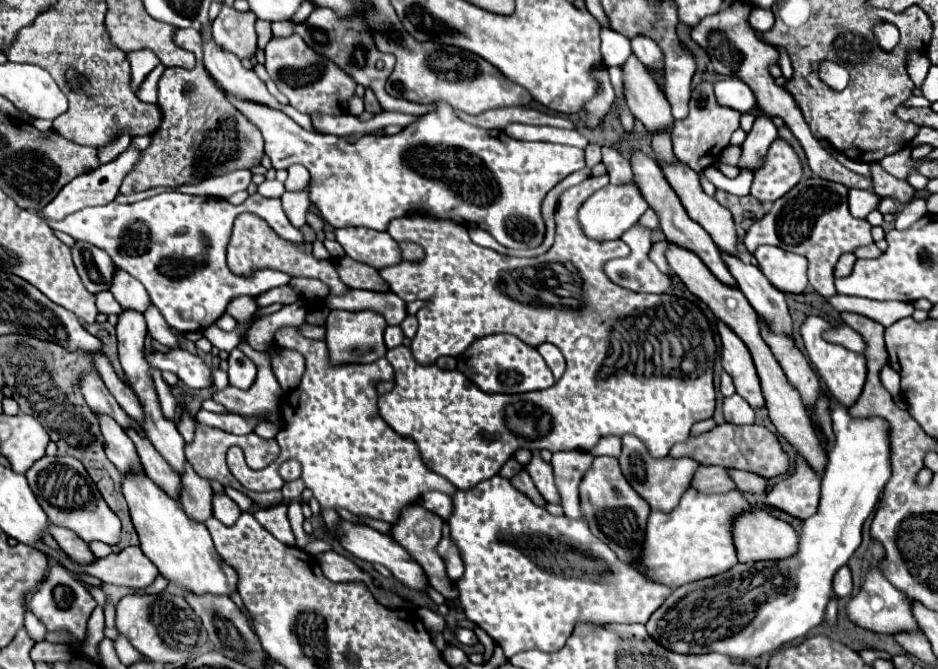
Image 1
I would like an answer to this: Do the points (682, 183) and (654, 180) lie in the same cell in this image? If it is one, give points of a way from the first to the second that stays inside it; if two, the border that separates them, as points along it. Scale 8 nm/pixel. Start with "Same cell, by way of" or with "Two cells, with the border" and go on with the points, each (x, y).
Two cells, with the border (660, 164), (667, 181), (669, 181), (669, 185), (679, 196), (685, 211), (711, 235), (720, 252), (722, 252)

